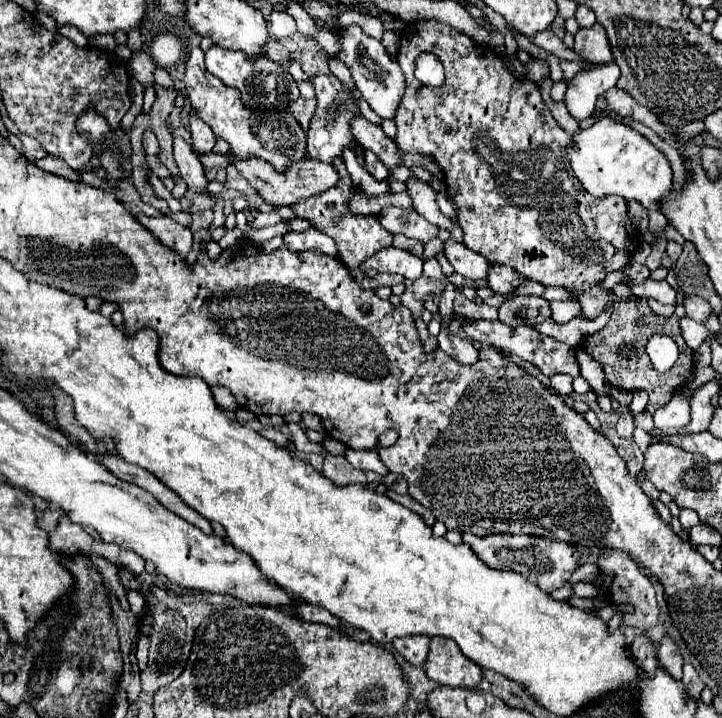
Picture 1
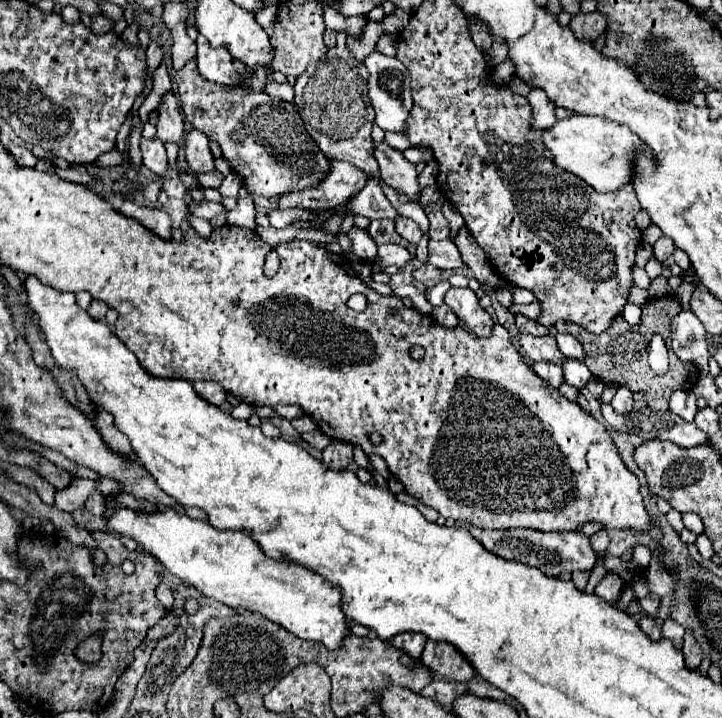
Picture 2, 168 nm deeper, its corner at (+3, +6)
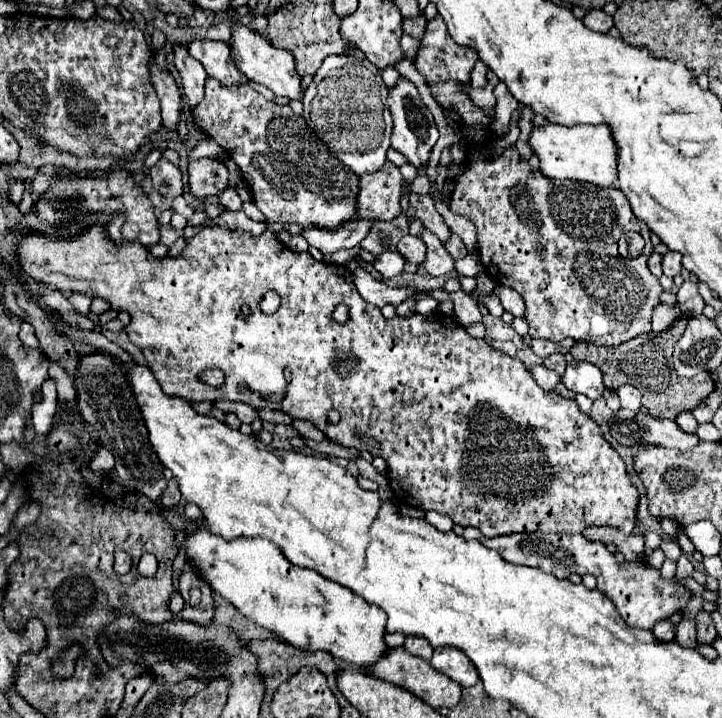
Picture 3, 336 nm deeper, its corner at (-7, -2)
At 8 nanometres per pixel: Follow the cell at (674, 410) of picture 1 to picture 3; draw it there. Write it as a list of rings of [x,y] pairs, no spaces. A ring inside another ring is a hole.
[[[681,412],[681,414],[677,414],[675,424],[677,424],[683,432],[687,432],[687,434],[695,434],[695,430],[697,430],[697,420],[693,418],[691,412]]]

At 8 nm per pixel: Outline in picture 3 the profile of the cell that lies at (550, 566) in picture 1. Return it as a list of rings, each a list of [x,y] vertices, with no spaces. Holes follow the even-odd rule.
[[[465,528],[463,538],[479,540],[487,548],[497,550],[511,564],[523,564],[523,566],[527,564],[543,572],[551,572],[557,578],[569,578],[571,574],[581,574],[581,576],[593,574],[597,578],[597,588],[615,602],[621,618],[635,628],[651,630],[657,620],[671,618],[675,612],[681,612],[687,606],[689,598],[693,596],[691,590],[681,586],[677,580],[661,578],[659,570],[651,568],[645,562],[619,564],[603,542],[591,542],[583,534],[519,532],[519,534],[503,534],[503,536],[487,538],[475,528]]]

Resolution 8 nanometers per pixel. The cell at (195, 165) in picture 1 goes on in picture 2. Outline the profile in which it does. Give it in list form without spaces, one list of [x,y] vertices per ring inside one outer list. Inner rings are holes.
[[[169,92],[163,100],[163,104],[159,106],[159,124],[157,124],[157,138],[161,142],[175,142],[175,144],[183,144],[183,116],[179,110],[179,102],[177,98]]]

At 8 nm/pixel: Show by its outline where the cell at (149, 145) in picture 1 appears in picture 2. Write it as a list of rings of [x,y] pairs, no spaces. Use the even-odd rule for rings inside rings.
[[[141,138],[141,154],[143,154],[143,164],[149,166],[155,174],[163,176],[167,168],[167,156],[165,156],[165,146],[159,138]]]

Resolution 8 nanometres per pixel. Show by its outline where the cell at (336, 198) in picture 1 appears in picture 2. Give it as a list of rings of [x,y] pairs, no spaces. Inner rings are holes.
[[[353,226],[347,232],[347,236],[351,238],[351,252],[345,252],[347,258],[351,258],[351,254],[353,254],[359,260],[375,260],[375,256],[377,256],[377,244],[373,242],[371,234],[365,228]]]

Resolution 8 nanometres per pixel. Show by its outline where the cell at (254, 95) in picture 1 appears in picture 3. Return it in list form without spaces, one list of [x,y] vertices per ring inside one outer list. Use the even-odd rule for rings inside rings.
[[[193,40],[187,48],[189,54],[203,64],[207,76],[217,78],[223,86],[239,86],[247,82],[247,78],[235,66],[231,58],[231,50],[225,42]]]

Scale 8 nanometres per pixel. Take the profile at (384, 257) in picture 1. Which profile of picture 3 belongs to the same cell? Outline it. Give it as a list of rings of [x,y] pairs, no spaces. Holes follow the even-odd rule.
[[[383,252],[379,256],[375,256],[375,262],[373,262],[375,270],[383,276],[383,278],[391,278],[391,276],[397,276],[403,272],[403,256],[399,252]]]

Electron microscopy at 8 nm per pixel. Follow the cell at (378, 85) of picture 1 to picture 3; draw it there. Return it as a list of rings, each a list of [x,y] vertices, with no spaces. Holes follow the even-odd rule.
[[[399,78],[397,86],[389,90],[389,98],[387,98],[391,116],[393,116],[393,136],[391,136],[391,148],[395,148],[397,152],[401,152],[407,162],[411,166],[415,166],[417,170],[425,168],[429,164],[429,156],[433,146],[439,140],[439,132],[433,120],[433,114],[429,112],[429,108],[423,104],[423,100],[419,98],[419,92],[415,88],[413,82]]]

